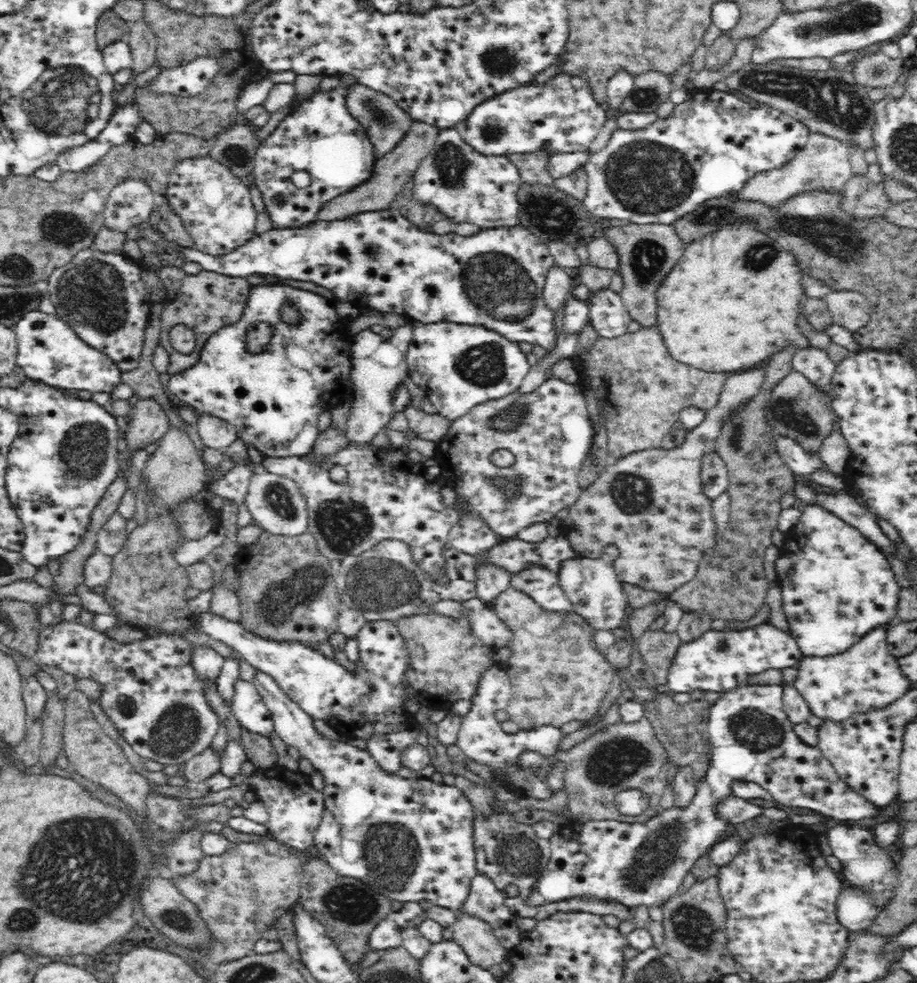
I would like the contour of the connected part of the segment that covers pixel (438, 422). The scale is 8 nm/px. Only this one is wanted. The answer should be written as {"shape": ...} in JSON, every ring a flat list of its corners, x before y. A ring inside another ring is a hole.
{"shape":[[408,406,404,408,404,414,408,419,411,432,417,438,436,442,452,432,452,421,440,414,428,416,424,412]]}

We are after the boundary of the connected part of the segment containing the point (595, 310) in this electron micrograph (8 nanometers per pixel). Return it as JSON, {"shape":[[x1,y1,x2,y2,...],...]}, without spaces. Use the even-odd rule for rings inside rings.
{"shape":[[609,287,592,290,584,303,588,307,590,324,600,338,615,339,628,333,626,328,632,317,620,293]]}

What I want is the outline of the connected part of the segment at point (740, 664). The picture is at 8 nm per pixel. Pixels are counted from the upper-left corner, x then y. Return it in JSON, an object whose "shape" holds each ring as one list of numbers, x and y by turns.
{"shape":[[759,625,745,630,712,628,712,630,709,629,700,636,680,642,672,664,669,667,667,684,673,694,680,694,680,692,690,694,698,689,708,692,727,693,733,691,736,687,748,685,748,680,752,676,764,674,766,670,772,670,772,668,782,670,782,668,797,667,803,658,804,655,791,634,782,632,775,627]]}

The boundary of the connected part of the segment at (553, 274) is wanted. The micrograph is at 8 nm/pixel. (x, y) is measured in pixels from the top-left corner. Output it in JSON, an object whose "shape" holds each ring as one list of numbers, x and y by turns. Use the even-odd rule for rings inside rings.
{"shape":[[555,262,552,263,548,269,543,290,548,306,559,313,570,298,570,292,575,283,573,276,568,275,565,268,556,265]]}

